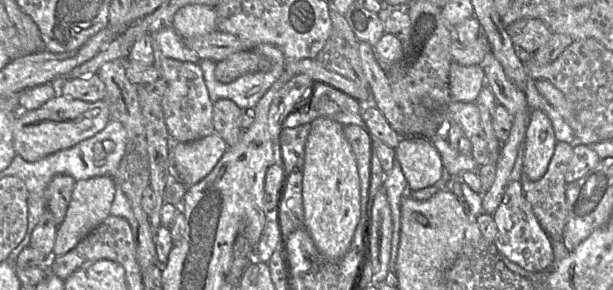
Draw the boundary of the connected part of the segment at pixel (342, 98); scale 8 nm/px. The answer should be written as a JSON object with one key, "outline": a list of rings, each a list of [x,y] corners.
{"outline":[[[315,82],[312,87],[308,111],[292,111],[284,120],[283,128],[310,124],[317,118],[329,118],[343,126],[355,124],[366,129],[366,124],[362,119],[362,104],[322,82]]]}

